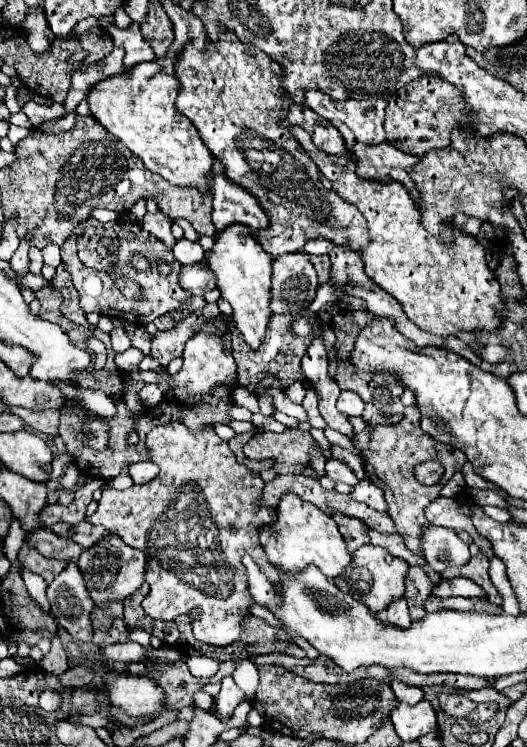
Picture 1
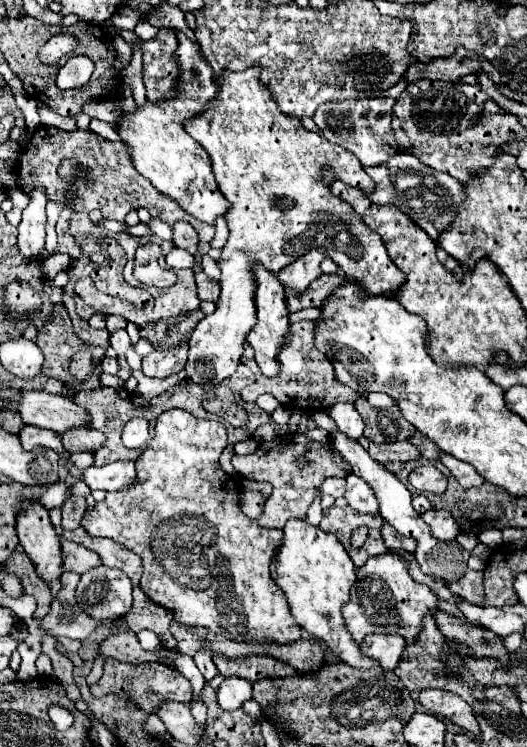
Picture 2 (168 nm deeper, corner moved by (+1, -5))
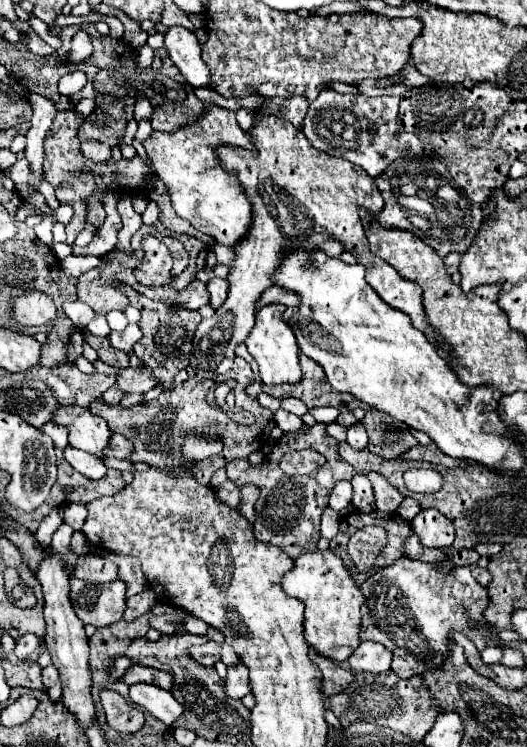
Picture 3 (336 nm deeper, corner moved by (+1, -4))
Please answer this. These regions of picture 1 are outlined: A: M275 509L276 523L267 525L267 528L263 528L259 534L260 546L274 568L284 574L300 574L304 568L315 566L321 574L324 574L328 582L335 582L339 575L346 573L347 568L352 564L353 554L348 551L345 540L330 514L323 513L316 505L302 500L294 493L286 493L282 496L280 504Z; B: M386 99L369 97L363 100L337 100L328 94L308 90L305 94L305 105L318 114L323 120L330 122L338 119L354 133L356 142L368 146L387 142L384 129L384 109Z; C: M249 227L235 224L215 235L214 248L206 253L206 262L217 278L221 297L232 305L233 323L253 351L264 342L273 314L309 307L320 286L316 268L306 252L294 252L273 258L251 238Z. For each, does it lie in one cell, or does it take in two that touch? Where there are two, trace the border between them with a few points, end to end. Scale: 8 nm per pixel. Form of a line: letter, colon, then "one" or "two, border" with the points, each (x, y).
A: one
B: one
C: two, border (273, 258), (270, 279), (271, 300), (269, 302), (269, 307), (273, 313)

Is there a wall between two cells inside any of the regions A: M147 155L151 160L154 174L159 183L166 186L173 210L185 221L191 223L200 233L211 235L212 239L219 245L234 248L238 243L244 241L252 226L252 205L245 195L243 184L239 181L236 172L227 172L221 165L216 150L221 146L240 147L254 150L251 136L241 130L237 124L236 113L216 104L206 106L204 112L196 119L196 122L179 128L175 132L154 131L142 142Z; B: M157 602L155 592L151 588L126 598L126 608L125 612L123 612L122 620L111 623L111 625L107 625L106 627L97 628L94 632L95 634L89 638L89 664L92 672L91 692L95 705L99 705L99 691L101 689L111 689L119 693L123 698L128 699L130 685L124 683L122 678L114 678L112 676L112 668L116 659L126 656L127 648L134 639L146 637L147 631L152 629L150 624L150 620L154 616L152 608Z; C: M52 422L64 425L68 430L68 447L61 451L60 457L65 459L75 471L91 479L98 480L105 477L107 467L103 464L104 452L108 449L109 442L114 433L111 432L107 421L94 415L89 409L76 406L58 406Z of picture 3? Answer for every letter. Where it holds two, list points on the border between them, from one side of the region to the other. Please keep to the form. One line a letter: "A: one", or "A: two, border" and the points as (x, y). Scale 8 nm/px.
A: one
B: two, border (151, 611), (149, 610), (133, 620), (122, 620)
C: two, border (68, 445), (70, 444), (84, 450), (101, 460)

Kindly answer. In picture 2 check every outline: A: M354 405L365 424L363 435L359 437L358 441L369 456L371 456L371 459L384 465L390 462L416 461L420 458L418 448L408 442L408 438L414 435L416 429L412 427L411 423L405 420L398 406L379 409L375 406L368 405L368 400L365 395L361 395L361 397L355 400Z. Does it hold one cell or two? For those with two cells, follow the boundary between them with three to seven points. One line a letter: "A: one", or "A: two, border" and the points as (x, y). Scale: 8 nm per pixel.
A: two, border (363, 435), (373, 442), (407, 441)

